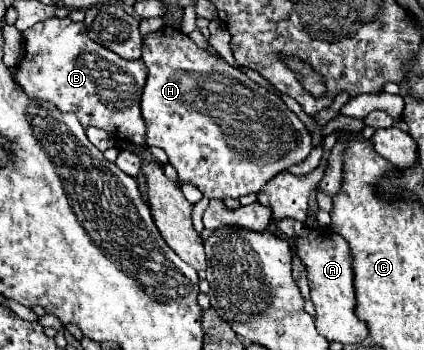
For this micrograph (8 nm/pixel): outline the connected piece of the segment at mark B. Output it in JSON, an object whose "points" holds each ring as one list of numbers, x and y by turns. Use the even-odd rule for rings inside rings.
{"points":[[53,17,23,31,23,57,17,69,17,83,29,99,49,101,61,111,75,113,85,129,97,127,117,141,145,145,147,123,141,115,141,95,147,67,141,59,125,61,91,41,83,23]]}

